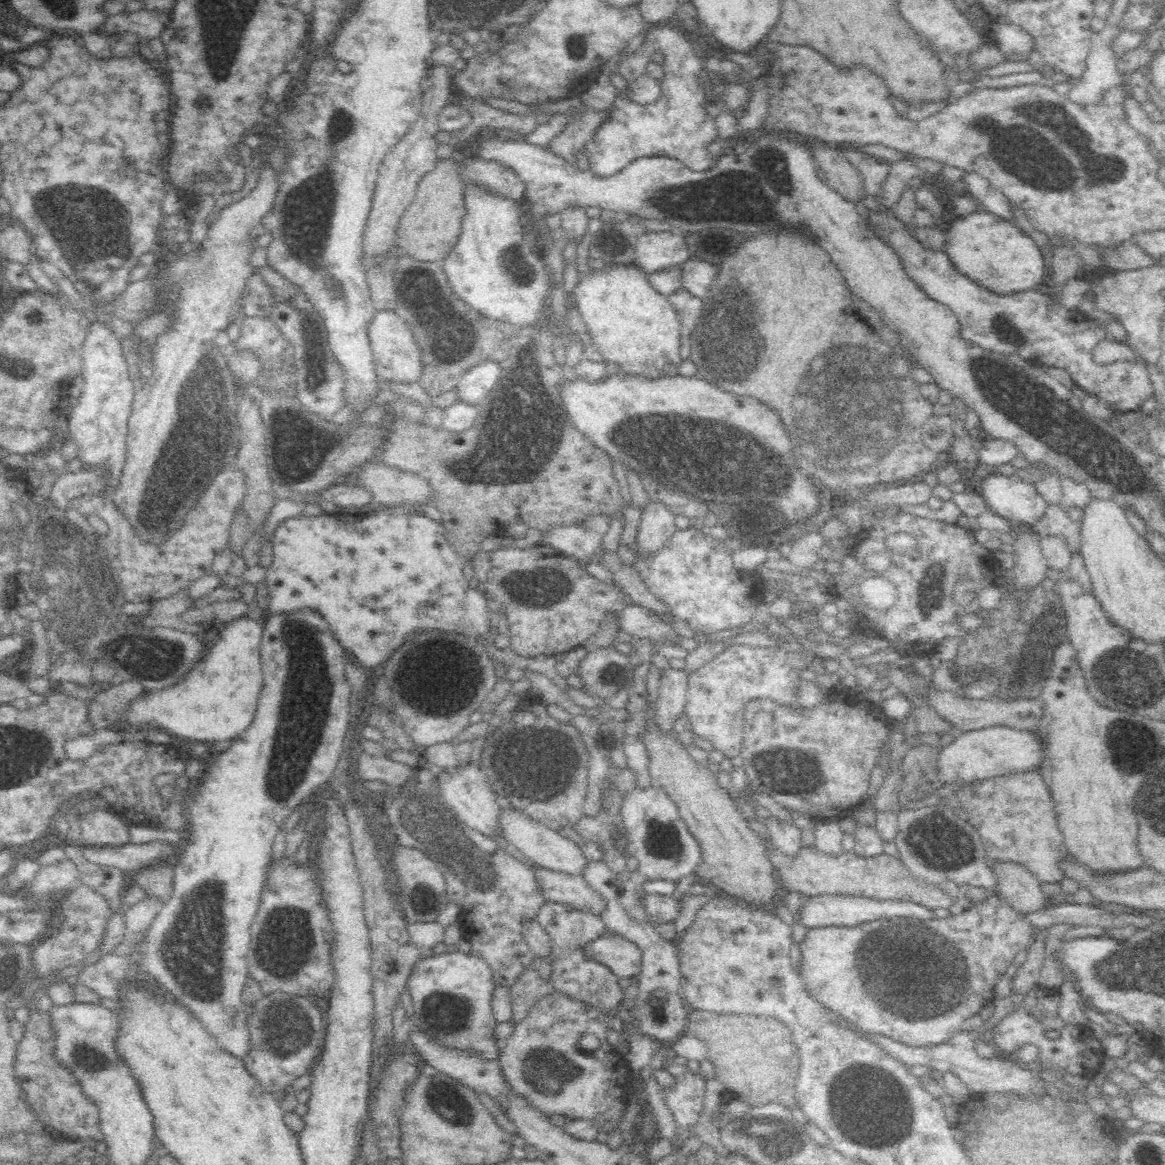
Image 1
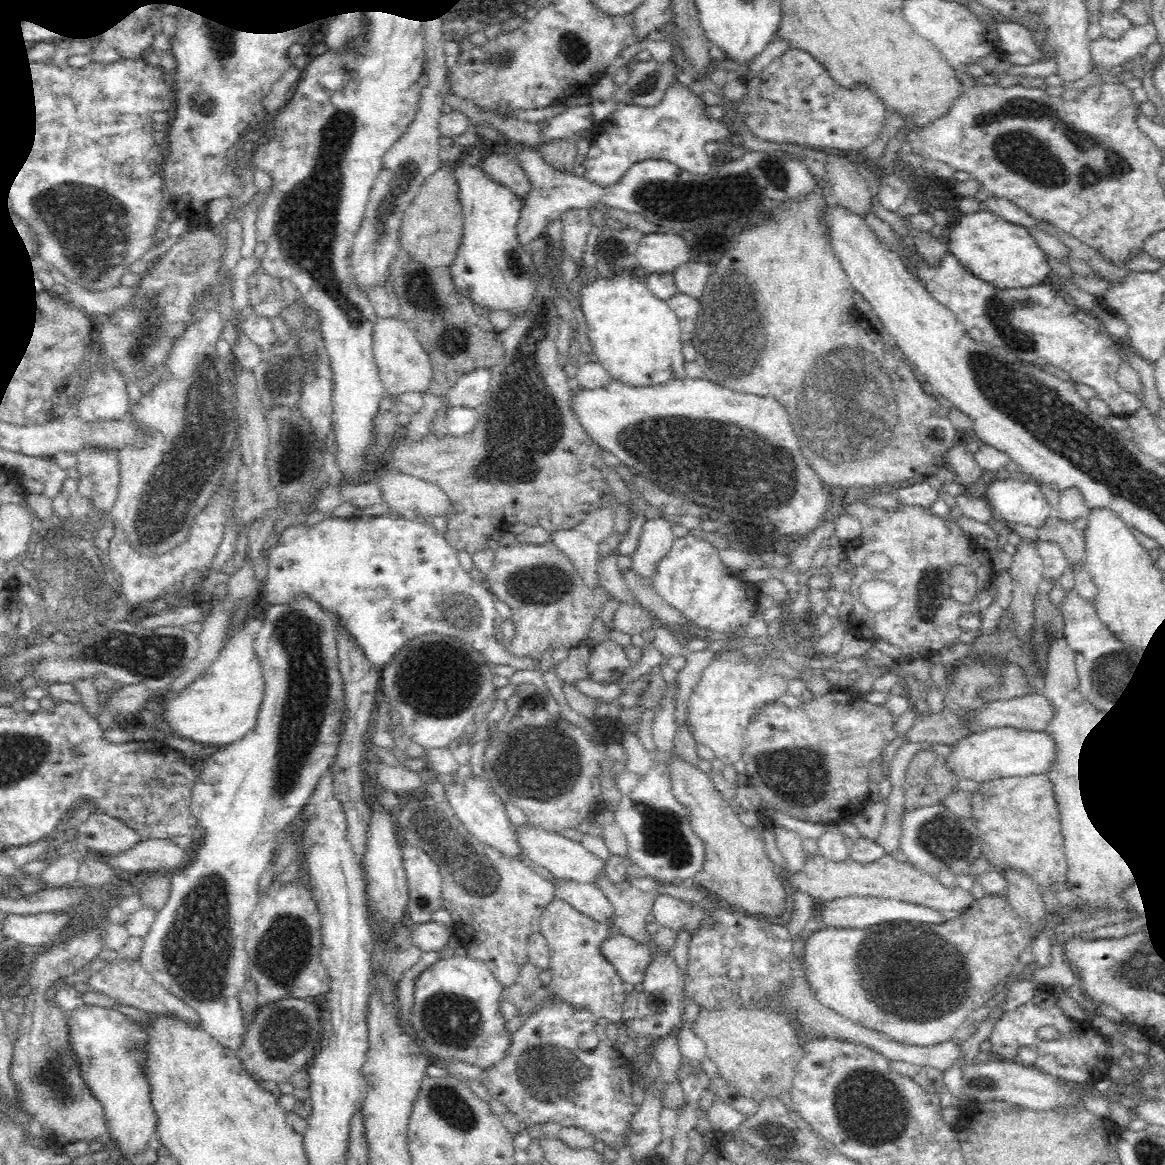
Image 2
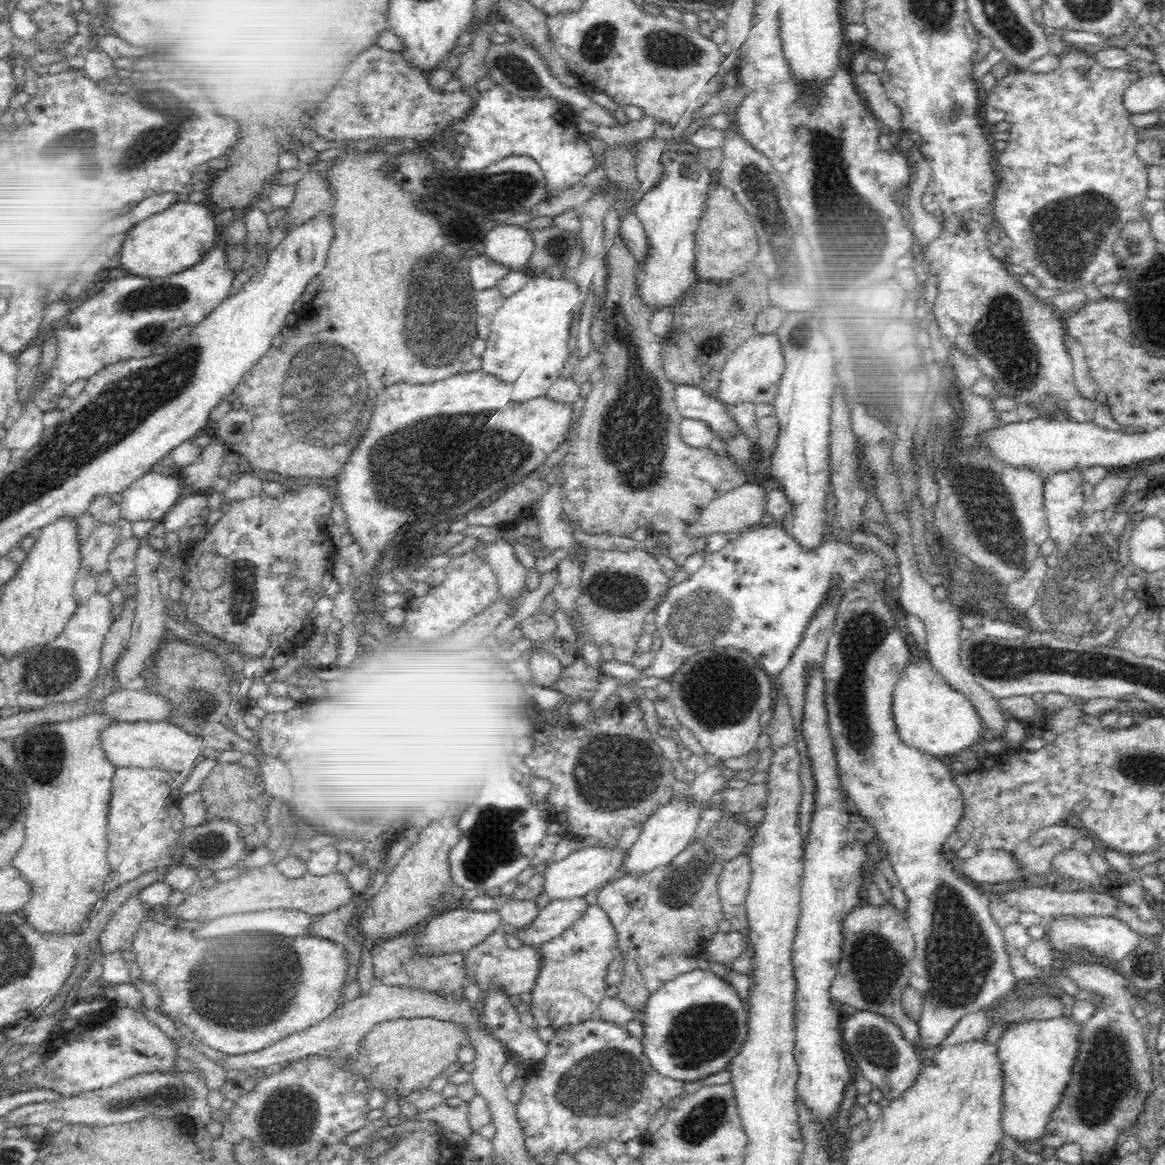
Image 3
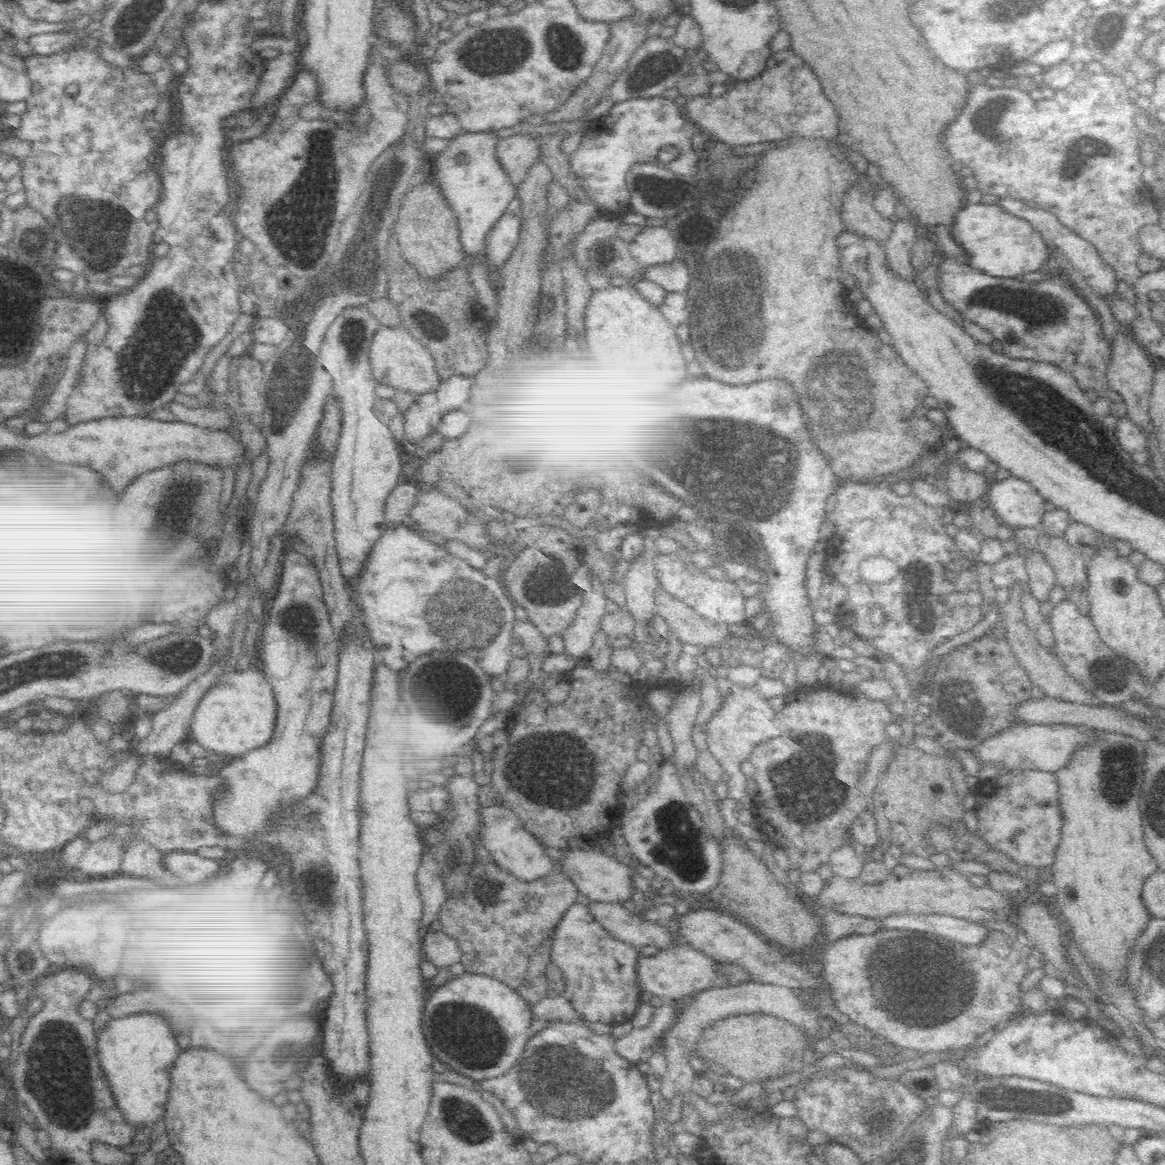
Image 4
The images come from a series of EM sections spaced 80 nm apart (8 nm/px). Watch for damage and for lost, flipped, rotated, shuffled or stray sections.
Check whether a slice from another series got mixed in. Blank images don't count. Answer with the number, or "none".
none

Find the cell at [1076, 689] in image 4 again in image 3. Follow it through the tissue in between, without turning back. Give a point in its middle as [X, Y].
[147, 628]

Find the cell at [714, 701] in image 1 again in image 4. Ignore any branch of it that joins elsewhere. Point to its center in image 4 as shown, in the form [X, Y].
[745, 723]

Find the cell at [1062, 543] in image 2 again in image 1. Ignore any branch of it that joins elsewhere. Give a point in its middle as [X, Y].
[1057, 523]

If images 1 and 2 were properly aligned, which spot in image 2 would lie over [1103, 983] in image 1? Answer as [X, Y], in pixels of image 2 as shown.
[1103, 983]

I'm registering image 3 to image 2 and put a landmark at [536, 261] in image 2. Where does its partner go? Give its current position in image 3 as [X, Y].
[622, 269]

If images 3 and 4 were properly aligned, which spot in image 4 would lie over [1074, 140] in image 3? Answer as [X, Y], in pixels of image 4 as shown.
[77, 126]

